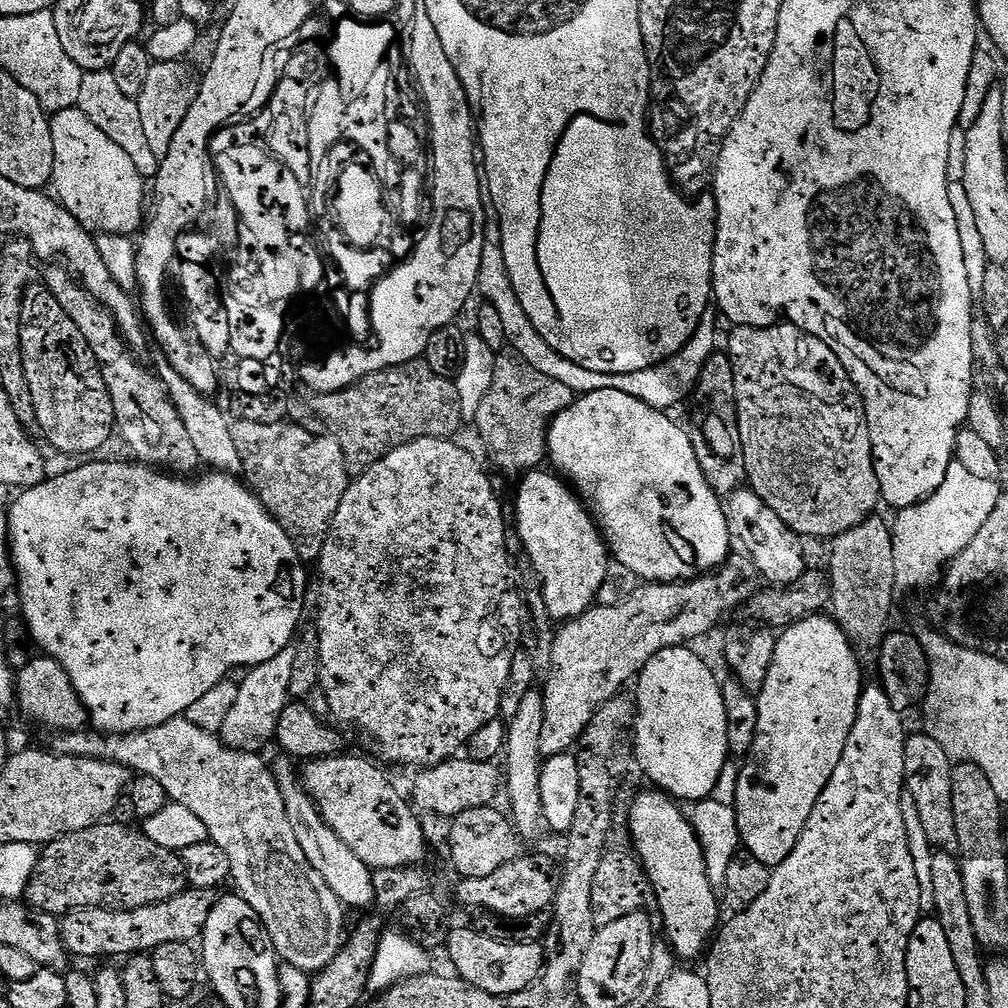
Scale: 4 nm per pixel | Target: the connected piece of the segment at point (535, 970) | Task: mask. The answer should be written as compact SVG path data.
M453 927L448 934L446 945L448 956L452 959L455 975L486 994L509 996L526 990L540 976L544 963L544 949L539 943L507 944L489 936L483 936L475 927Z

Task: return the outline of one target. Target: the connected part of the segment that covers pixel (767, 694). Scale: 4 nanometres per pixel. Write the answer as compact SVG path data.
M828 614L807 616L805 620L791 624L779 633L776 649L774 650L774 662L770 666L770 674L766 674L766 682L760 693L758 693L756 702L758 706L758 726L754 734L754 746L749 750L746 759L743 761L743 764L745 763L744 769L741 770L740 777L736 780L736 800L734 799L743 851L754 854L754 858L758 858L758 862L765 864L769 870L777 868L782 862L786 862L790 850L794 850L802 830L806 830L806 818L810 818L810 814L814 810L814 802L818 802L822 790L826 790L826 782L830 782L830 774L834 774L834 769L838 767L838 762L842 758L842 750L846 750L846 738L850 738L850 730L854 726L854 718L856 717L862 691L860 660L856 655L858 655L858 652L852 641L848 639L848 636L836 623L835 619Z

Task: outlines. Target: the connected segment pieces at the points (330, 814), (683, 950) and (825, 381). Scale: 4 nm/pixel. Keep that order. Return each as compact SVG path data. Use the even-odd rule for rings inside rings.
M322 756L303 765L304 789L318 806L322 818L362 858L367 868L407 868L425 862L428 844L424 841L421 817L414 811L392 780L372 760L364 756Z
M659 790L651 791L642 793L628 812L631 847L648 875L654 904L660 907L660 920L664 923L666 940L673 953L681 961L696 960L700 955L701 959L709 947L710 937L721 923L722 904L708 878L700 840L681 805Z
M777 322L771 328L742 328L736 326L731 331L732 337L728 340L726 354L732 359L732 365L734 366L738 430L742 438L742 450L744 451L744 461L748 471L746 480L752 491L757 492L762 498L762 502L766 502L766 506L770 506L770 510L774 510L774 514L778 514L778 518L782 518L782 522L786 522L786 526L790 526L802 538L808 538L808 536L835 538L841 536L846 530L858 526L877 511L876 504L881 503L880 483L872 457L872 443L870 442L870 430L864 413L864 403L860 397L860 391L854 386L850 374L842 366L838 354L834 354L834 350L830 350L830 346L826 346L826 342L814 338L810 333L803 332L798 326L787 322Z

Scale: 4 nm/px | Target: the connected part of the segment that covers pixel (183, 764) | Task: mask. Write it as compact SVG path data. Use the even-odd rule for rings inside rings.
M187 718L162 722L162 726L128 732L125 736L81 730L57 735L55 739L54 748L59 755L110 760L141 776L158 778L171 803L186 806L186 810L191 810L201 819L206 825L209 841L226 850L232 871L230 880L236 883L235 891L260 915L264 929L274 942L277 957L284 964L293 964L303 972L315 974L323 970L344 947L346 909L334 890L326 886L326 878L322 878L322 874L310 866L306 854L302 854L302 846L298 846L298 838L294 838L294 829L290 827L290 818L286 818L286 806L282 802L278 782L263 755L226 748L217 733L202 730Z

